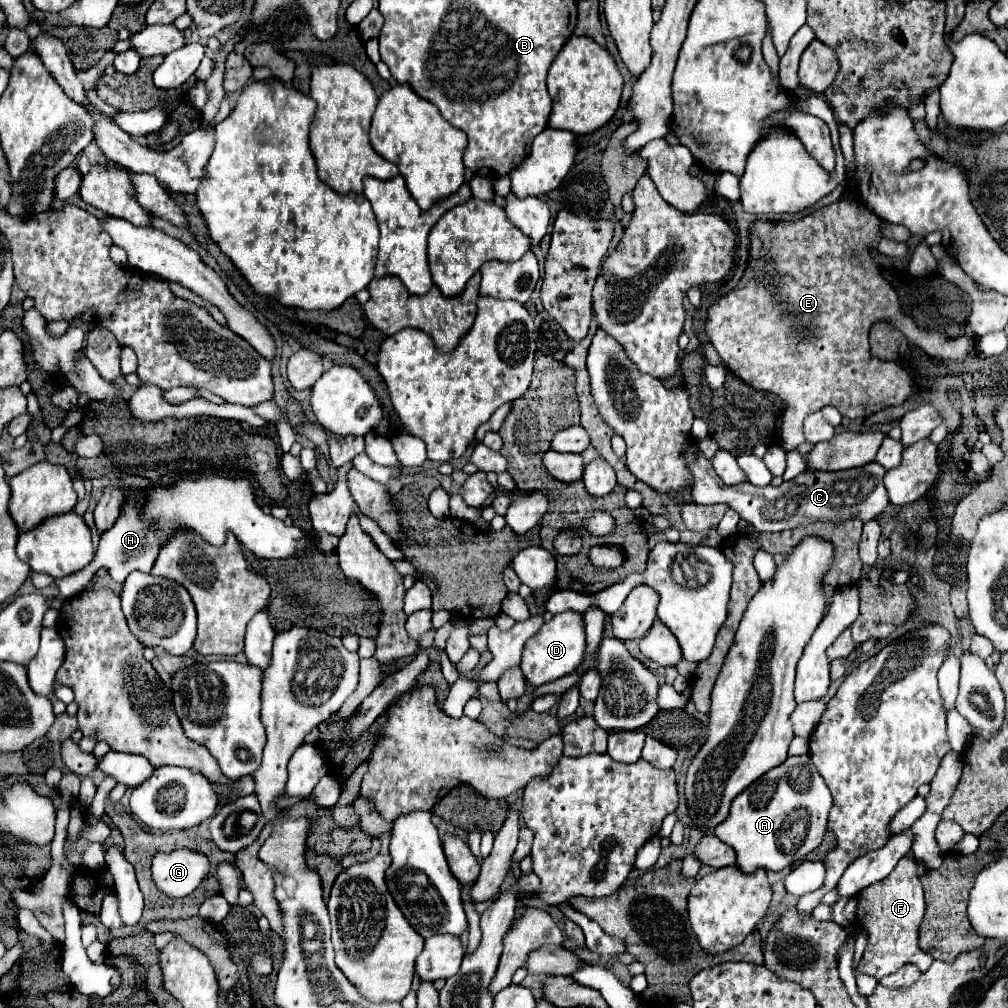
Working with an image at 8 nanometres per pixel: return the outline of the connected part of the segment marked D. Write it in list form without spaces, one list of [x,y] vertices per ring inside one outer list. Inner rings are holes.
[[[562,612],[554,614],[550,622],[542,624],[542,628],[526,642],[522,654],[522,672],[532,686],[542,686],[572,674],[584,660],[586,654],[586,626],[582,612]]]

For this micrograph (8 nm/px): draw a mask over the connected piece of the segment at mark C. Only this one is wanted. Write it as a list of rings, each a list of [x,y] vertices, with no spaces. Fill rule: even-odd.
[[[698,444],[686,448],[682,452],[682,458],[686,460],[686,466],[692,472],[692,488],[690,488],[690,492],[692,492],[692,500],[696,504],[728,504],[732,510],[736,510],[740,514],[740,518],[744,518],[746,522],[756,526],[760,532],[782,532],[786,528],[806,526],[806,524],[812,524],[816,520],[822,520],[822,522],[826,522],[826,520],[828,522],[842,522],[842,520],[850,520],[850,518],[860,518],[862,522],[868,522],[868,520],[874,520],[876,516],[880,516],[886,510],[886,506],[890,504],[886,486],[882,482],[886,470],[878,462],[870,462],[866,466],[840,470],[840,472],[802,472],[794,480],[784,482],[780,488],[772,488],[772,486],[756,488],[750,482],[738,484],[738,486],[722,484],[718,480],[716,472],[712,470],[708,458],[700,452]]]

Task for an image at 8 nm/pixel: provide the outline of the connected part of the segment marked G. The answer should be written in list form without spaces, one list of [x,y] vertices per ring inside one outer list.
[[[188,848],[158,852],[152,860],[152,878],[154,884],[160,884],[160,890],[170,898],[184,898],[198,888],[198,884],[210,874],[210,860],[200,852],[190,852]]]

